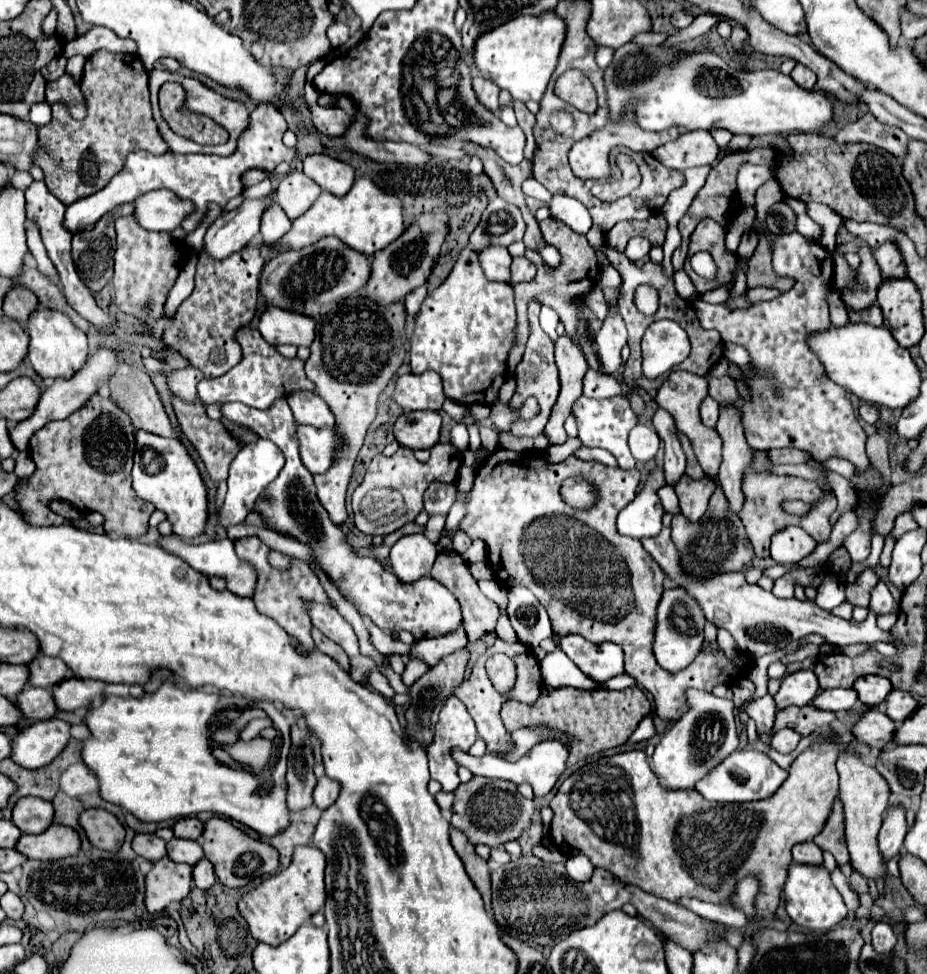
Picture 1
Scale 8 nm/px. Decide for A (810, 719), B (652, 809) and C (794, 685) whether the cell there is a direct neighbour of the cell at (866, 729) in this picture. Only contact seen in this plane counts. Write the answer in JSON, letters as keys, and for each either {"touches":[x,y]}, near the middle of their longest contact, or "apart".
{"A":"apart","B":{"touches":[854,724]},"C":"apart"}

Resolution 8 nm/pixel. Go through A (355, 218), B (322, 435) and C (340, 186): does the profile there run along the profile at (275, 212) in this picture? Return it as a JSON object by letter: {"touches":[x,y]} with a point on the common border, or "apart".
{"A":{"touches":[284,234]},"B":"apart","C":"apart"}

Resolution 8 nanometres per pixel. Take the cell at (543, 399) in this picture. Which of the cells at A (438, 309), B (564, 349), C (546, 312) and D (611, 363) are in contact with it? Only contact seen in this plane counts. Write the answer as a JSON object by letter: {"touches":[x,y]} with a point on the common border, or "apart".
{"A":{"touches":[523,405]},"B":{"touches":[560,385]},"C":{"touches":[542,328]},"D":"apart"}

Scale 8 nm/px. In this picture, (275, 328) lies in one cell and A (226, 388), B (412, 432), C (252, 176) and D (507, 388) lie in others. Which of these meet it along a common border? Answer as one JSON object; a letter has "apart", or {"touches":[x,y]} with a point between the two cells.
{"A":{"touches":[265,338]},"B":"apart","C":"apart","D":"apart"}

